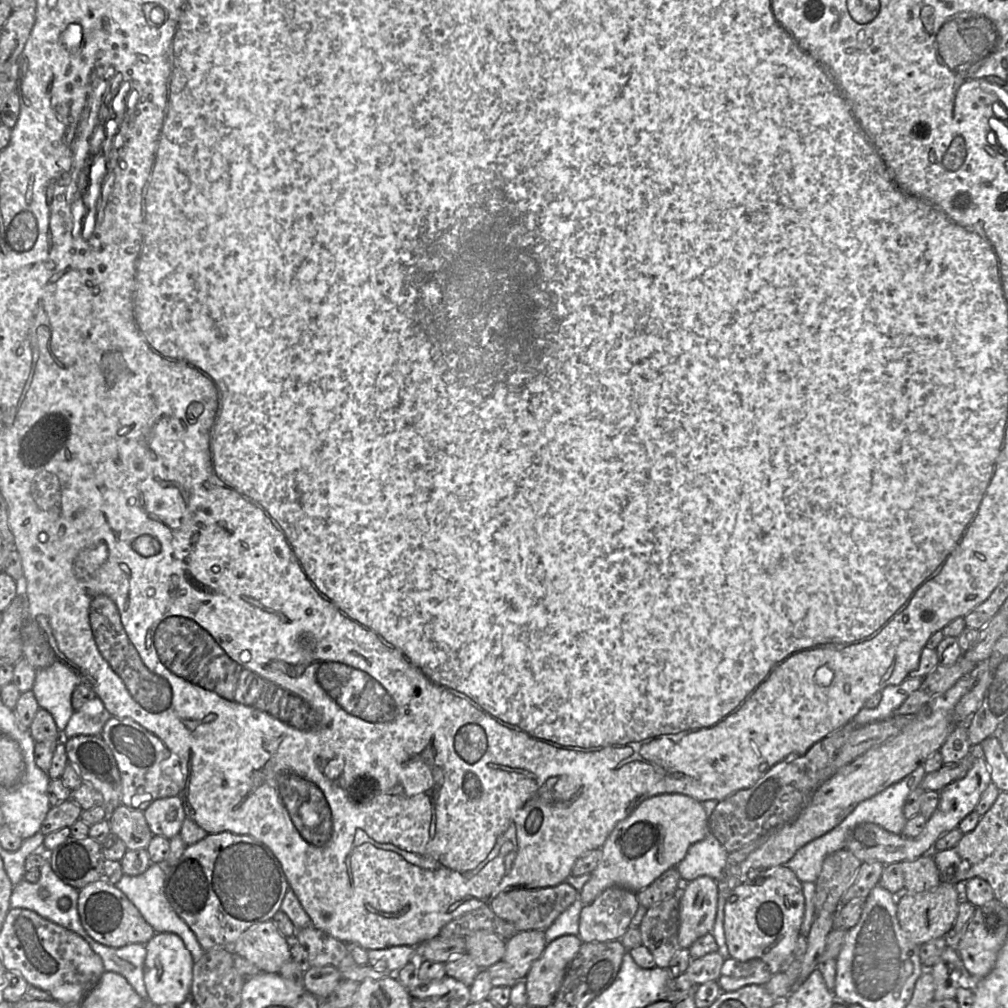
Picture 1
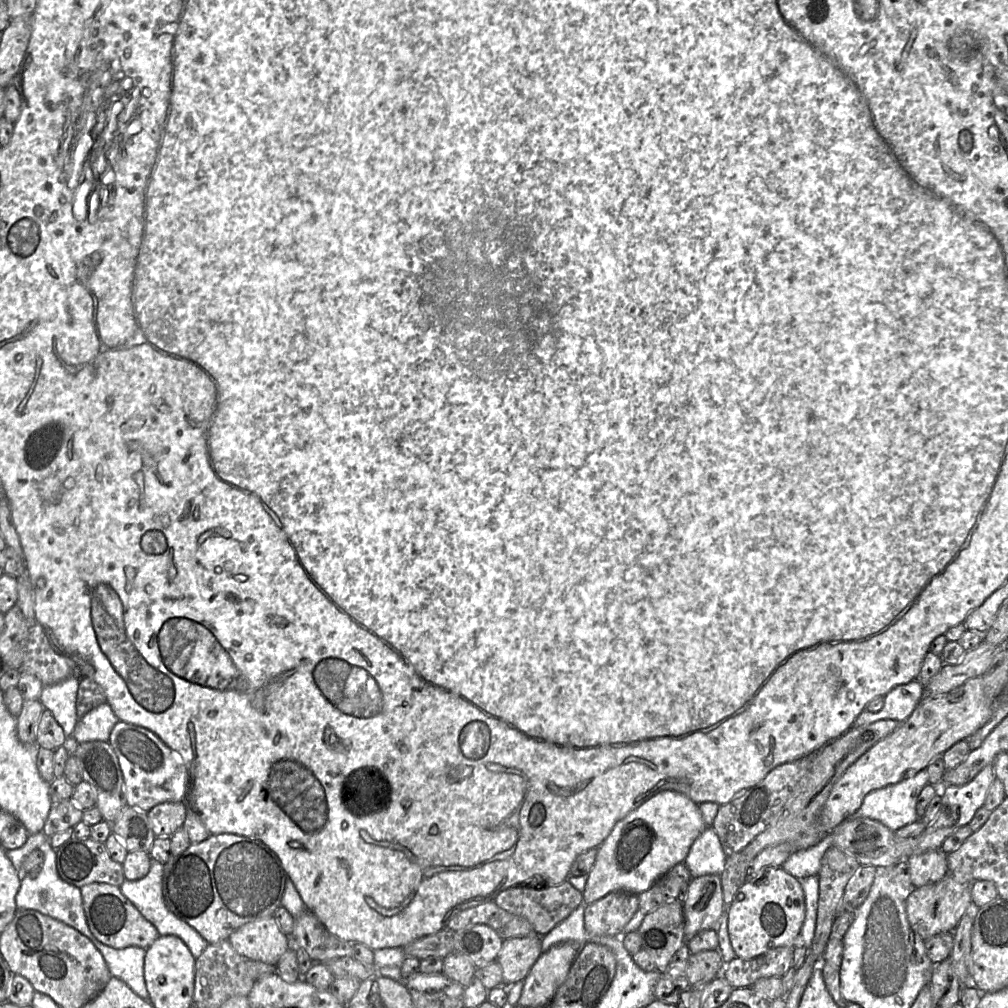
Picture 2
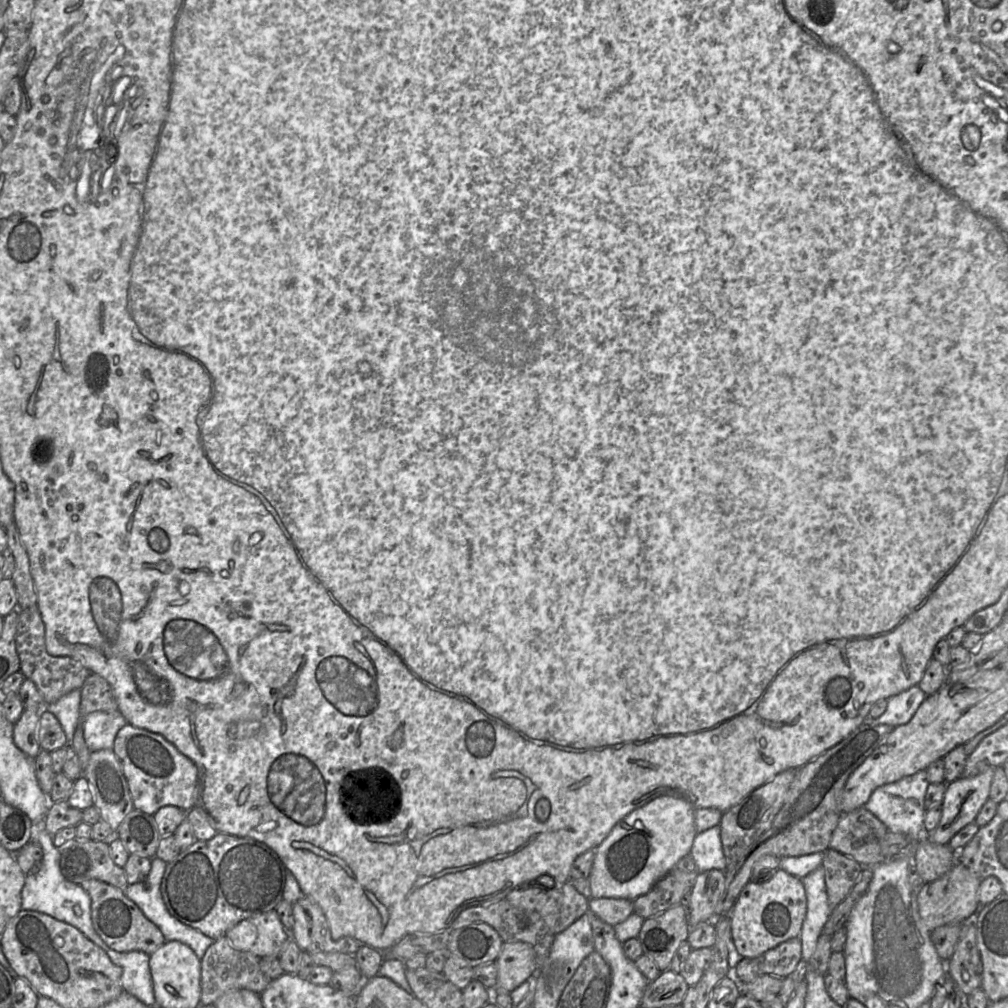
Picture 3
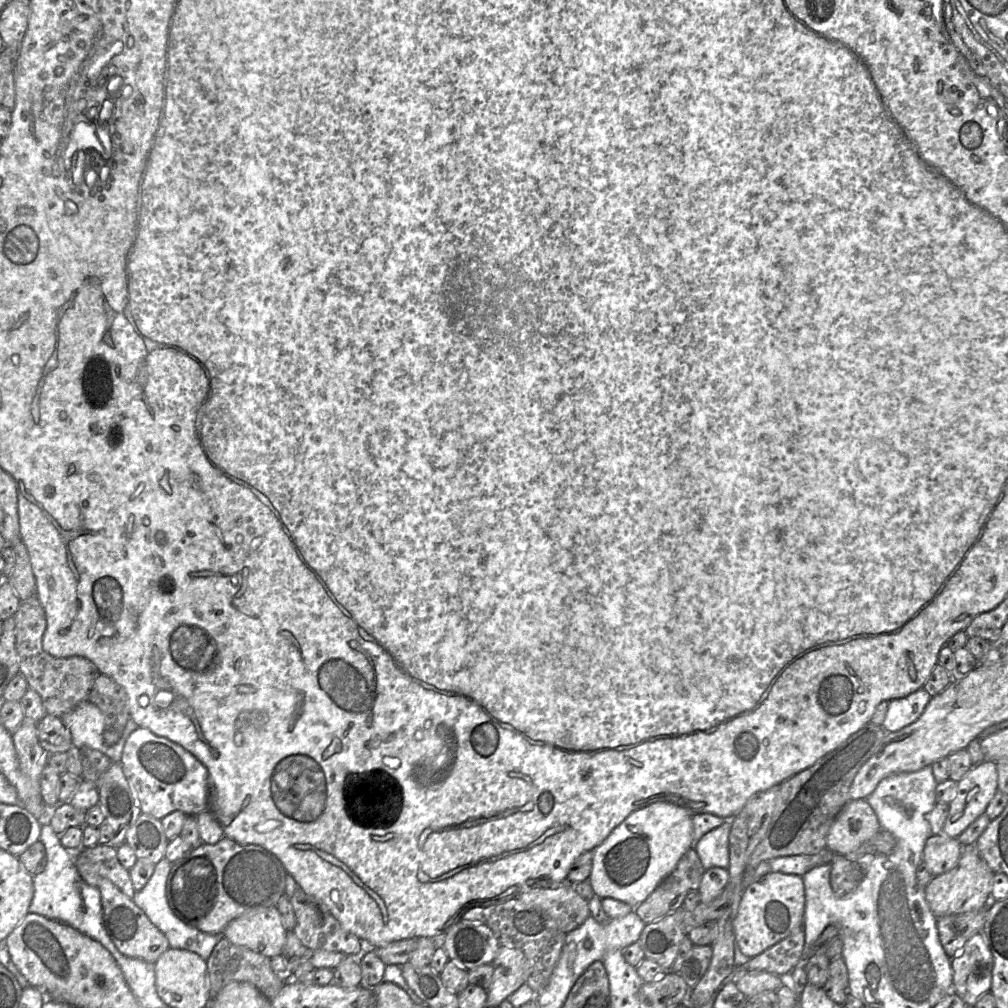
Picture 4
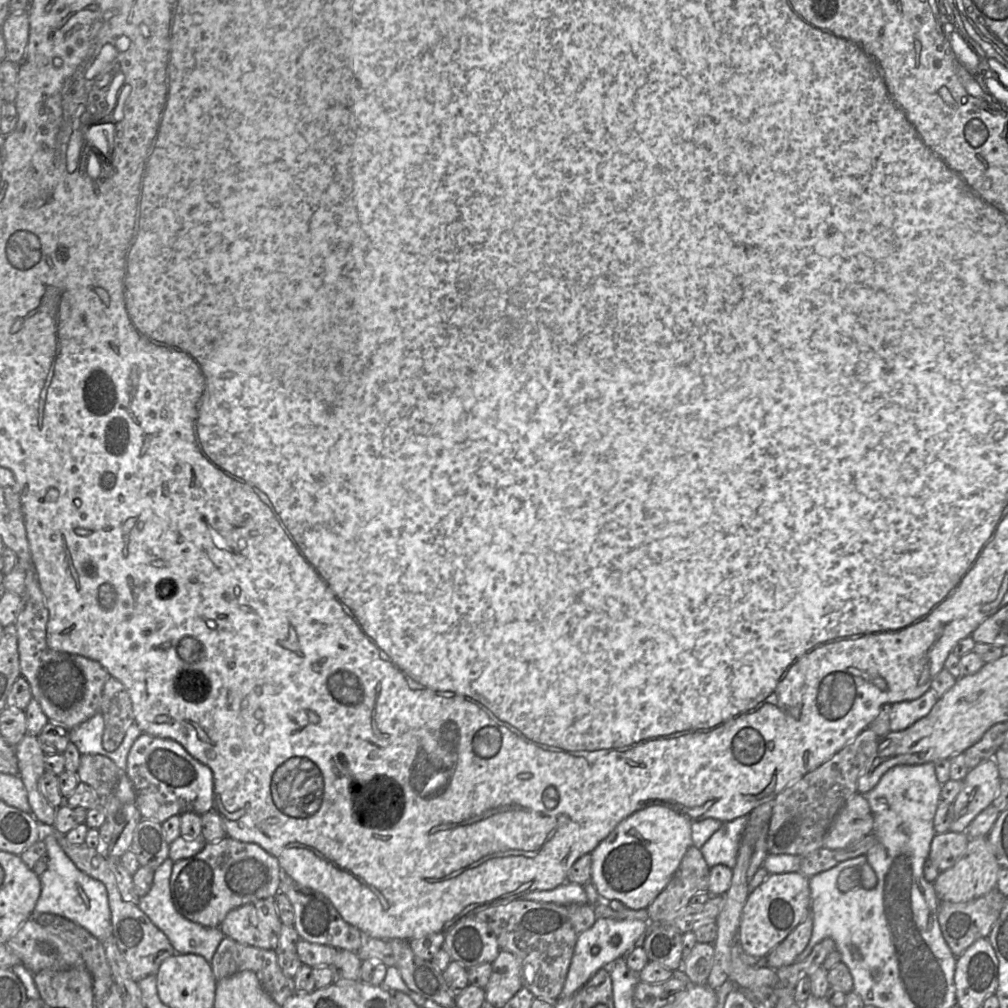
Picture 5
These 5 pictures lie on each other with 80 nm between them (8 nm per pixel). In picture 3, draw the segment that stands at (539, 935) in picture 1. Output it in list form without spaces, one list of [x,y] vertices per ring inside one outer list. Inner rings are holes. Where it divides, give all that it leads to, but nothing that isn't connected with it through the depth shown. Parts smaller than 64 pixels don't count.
[[[521,941],[504,942],[495,961],[498,970],[496,988],[510,993],[537,973],[532,946]]]

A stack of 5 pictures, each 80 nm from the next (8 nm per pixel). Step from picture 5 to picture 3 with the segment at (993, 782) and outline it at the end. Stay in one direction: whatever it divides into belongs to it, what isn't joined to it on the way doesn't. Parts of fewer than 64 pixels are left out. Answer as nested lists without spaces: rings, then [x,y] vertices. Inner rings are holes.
[[[988,767],[973,777],[960,777],[946,783],[940,821],[924,837],[934,843],[948,844],[959,830],[974,822],[989,798],[994,771],[995,768]]]

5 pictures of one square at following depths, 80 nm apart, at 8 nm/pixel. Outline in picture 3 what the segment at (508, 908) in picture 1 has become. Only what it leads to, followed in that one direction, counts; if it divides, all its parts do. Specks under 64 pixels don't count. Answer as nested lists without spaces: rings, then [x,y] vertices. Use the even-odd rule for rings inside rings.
[[[569,881],[553,889],[515,889],[506,895],[505,900],[517,908],[538,913],[554,935],[567,929],[589,911],[589,899],[579,893]]]

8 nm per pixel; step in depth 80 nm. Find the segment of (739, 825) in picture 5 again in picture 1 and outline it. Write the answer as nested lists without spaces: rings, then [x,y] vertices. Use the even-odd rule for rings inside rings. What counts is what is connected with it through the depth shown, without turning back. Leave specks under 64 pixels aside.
[[[709,833],[703,840],[691,845],[683,860],[676,866],[681,878],[690,882],[700,876],[716,880],[726,864],[728,852]]]

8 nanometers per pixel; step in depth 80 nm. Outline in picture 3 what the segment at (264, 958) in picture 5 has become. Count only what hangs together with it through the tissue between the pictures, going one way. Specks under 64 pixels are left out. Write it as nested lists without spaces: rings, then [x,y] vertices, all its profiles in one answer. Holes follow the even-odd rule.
[[[225,936],[214,940],[201,959],[200,1005],[212,1005],[222,995],[236,989],[248,989],[261,994],[272,979],[261,971],[260,959],[250,952],[236,949]]]

